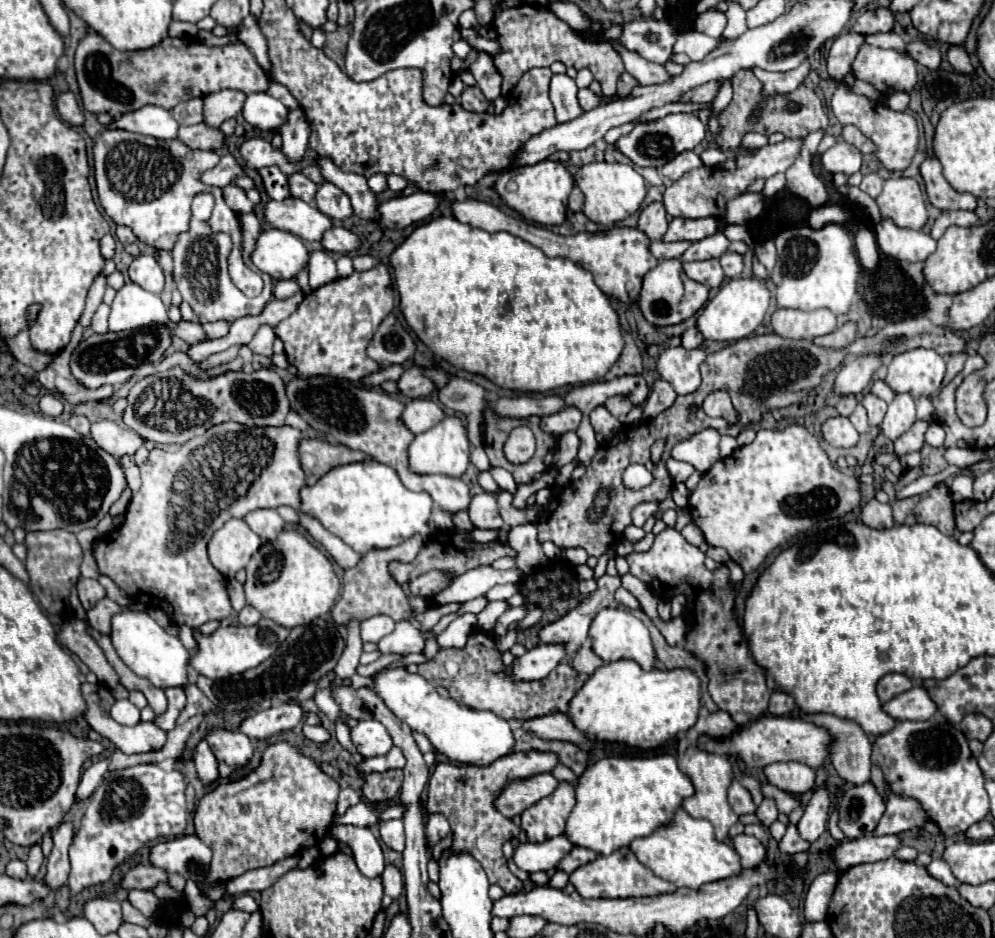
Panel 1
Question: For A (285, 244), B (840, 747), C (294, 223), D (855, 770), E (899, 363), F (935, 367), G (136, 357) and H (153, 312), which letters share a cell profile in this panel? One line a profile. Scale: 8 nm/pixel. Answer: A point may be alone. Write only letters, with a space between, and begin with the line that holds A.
A
B D
C
E F
G
H

